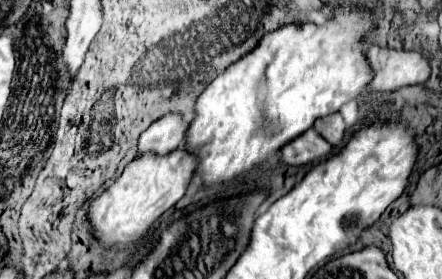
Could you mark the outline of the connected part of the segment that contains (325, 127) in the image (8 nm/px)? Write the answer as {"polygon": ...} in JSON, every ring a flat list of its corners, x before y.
{"polygon":[[330,114,326,118,318,118,314,122,314,130,326,138,332,146,342,146,342,138,344,138,344,130,346,130,346,124,342,120,340,114]]}

